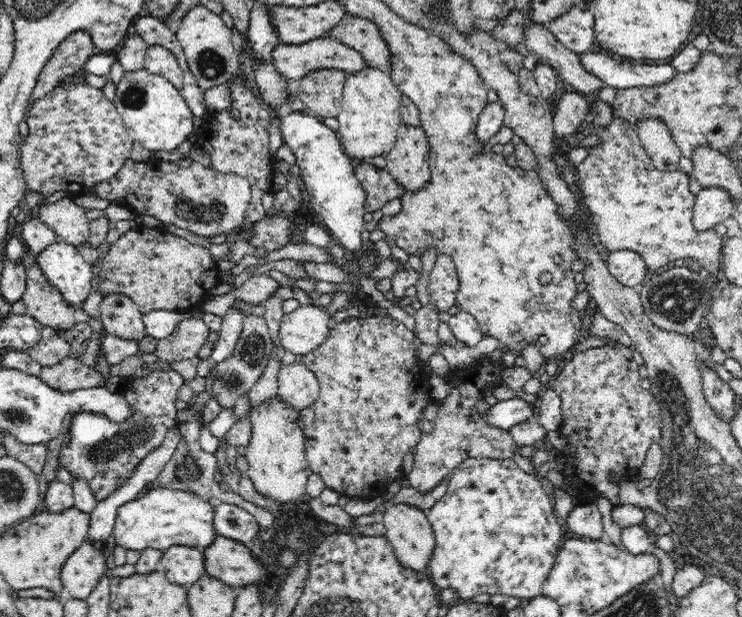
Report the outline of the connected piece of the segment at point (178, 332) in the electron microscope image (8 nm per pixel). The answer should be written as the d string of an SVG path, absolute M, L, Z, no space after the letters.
M185 314L184 318L177 322L172 334L159 339L154 354L164 362L183 358L194 360L209 334L209 326L206 326L202 319Z

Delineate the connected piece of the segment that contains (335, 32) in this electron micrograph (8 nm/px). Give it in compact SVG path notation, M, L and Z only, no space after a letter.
M347 13L326 36L358 50L370 68L390 70L390 51L372 21Z

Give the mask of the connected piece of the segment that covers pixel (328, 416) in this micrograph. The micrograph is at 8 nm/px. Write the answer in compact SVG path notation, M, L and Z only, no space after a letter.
M372 315L368 318L350 317L340 324L336 324L329 330L324 342L312 352L303 356L303 364L319 380L319 397L308 408L299 412L299 422L301 422L302 432L305 436L305 455L307 463L312 473L318 473L325 482L325 485L332 490L336 490L340 495L346 496L380 496L388 490L392 482L406 477L402 470L402 462L406 454L414 450L420 442L420 431L418 424L423 418L423 410L431 402L428 395L429 378L431 376L428 369L425 368L420 357L416 355L416 349L419 342L415 333L411 331L404 323L392 318L390 315Z

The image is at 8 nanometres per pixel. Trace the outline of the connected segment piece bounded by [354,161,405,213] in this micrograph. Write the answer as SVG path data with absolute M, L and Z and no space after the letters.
M359 161L355 163L355 175L366 191L365 212L373 213L384 206L388 200L400 198L405 190L384 168L379 169L370 161Z

